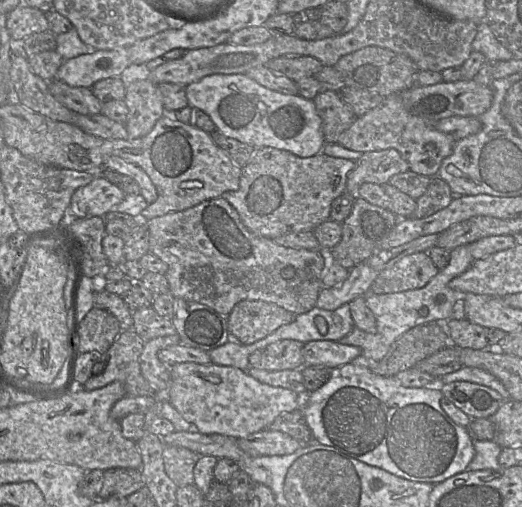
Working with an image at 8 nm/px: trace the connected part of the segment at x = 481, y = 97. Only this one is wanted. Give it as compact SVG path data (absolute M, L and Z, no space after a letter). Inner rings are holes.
M461 79L456 82L444 82L428 86L414 85L401 92L404 108L413 116L421 118L427 124L435 125L440 120L451 116L480 117L487 111L493 101L490 86L472 80Z

